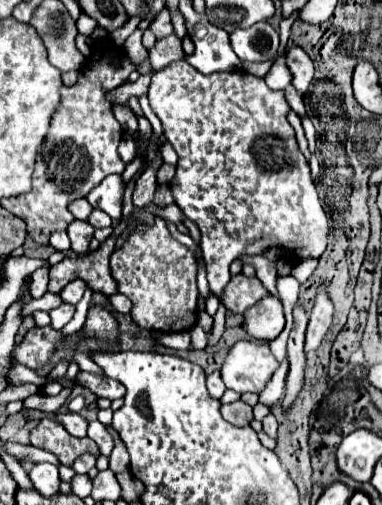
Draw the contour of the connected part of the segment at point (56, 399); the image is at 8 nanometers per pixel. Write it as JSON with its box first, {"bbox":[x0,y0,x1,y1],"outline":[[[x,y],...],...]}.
{"bbox":[23,388,69,412],"outline":[[[65,388],[61,394],[57,396],[41,396],[41,394],[33,394],[29,396],[23,404],[27,408],[37,408],[37,410],[43,410],[43,412],[57,412],[63,404],[66,403],[69,396],[69,388]]]}

